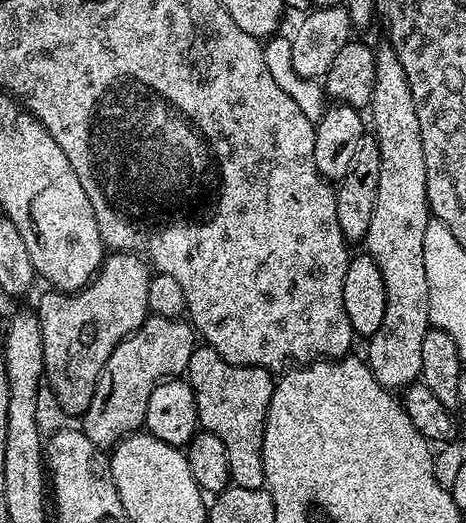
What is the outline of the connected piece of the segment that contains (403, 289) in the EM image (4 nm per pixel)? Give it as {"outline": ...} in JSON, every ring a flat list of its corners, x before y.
{"outline":[[384,42,381,48,375,49,376,53,376,73,374,74,374,94,370,105,370,113,372,112,372,120,370,116,370,132,375,136,378,142,378,152,381,155,379,163,379,183,377,197,374,198,373,217,370,218,370,226,366,237,367,255,371,256,372,261,378,266,378,270,382,270,382,278,386,282,386,314,382,314,382,326,378,326,378,330,367,341,368,356,366,355,366,363,372,369,372,373,378,378,378,382,383,388,389,390,400,390,405,386,413,383,419,377,422,370,422,342,426,338,430,327,428,319,428,295,430,294,430,286,426,286,426,262,424,261,424,235,426,234,426,226,430,219,428,210,428,195,426,194,426,154,422,150,422,130,418,126,418,114,414,106,414,98,410,94,410,86,406,78,406,70,402,66,402,62,398,58,398,54,392,49,391,43]]}

